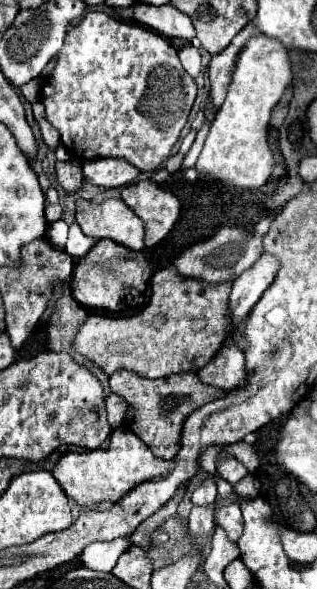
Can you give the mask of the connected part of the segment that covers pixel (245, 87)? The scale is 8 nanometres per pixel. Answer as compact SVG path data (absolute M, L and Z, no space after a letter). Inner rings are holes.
M258 35L248 39L236 63L232 83L226 99L210 125L210 133L198 157L196 169L206 177L218 179L236 189L262 187L274 167L272 151L268 145L268 121L272 107L280 101L284 89L292 83L292 65L288 47L278 39Z

